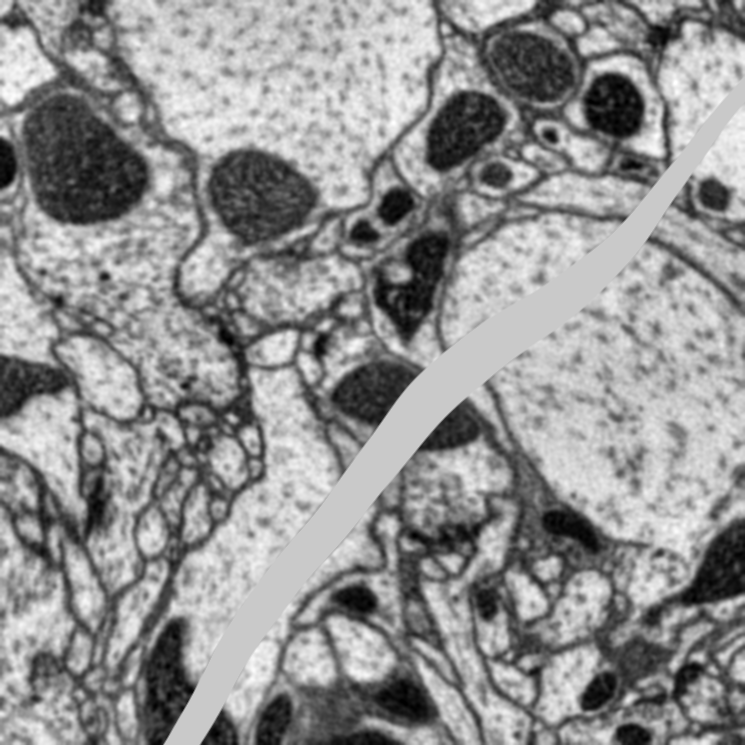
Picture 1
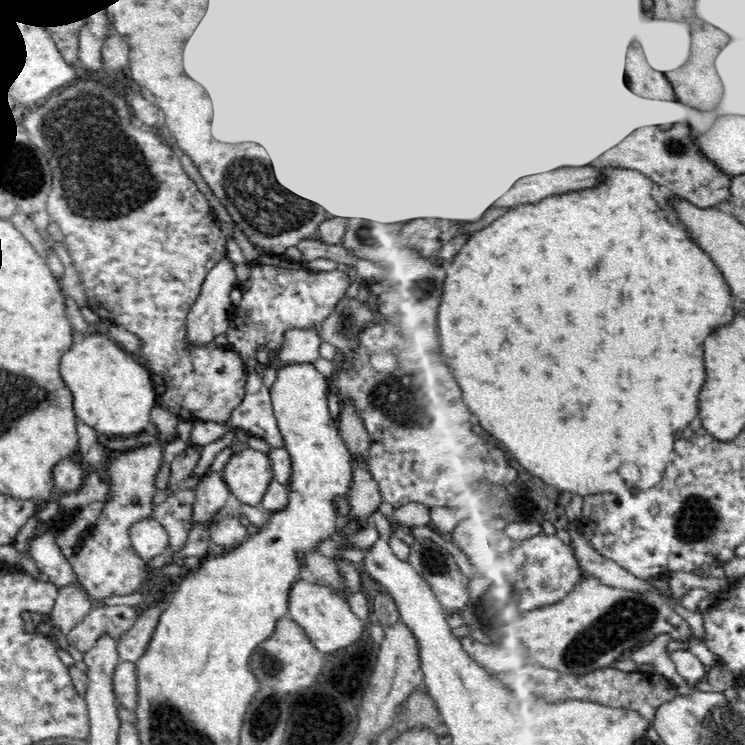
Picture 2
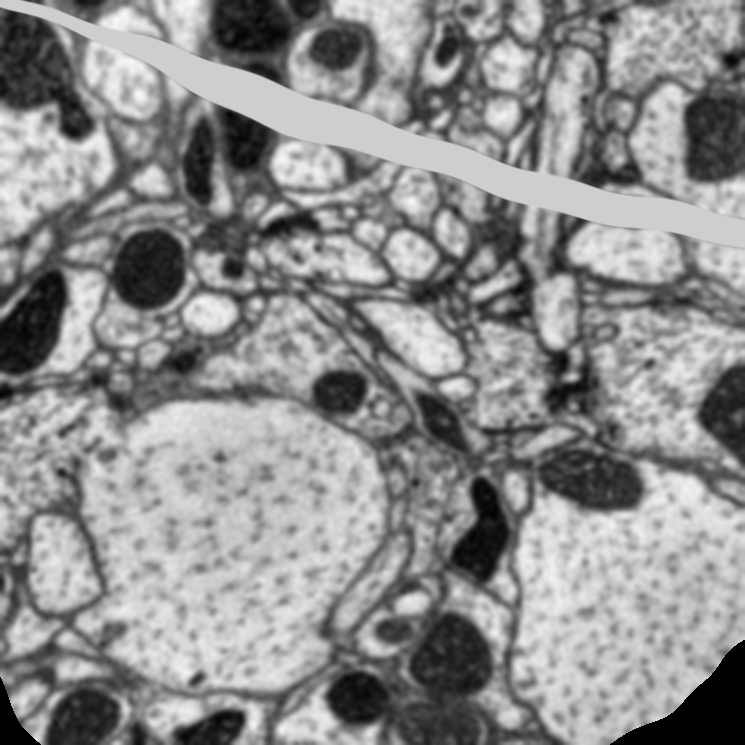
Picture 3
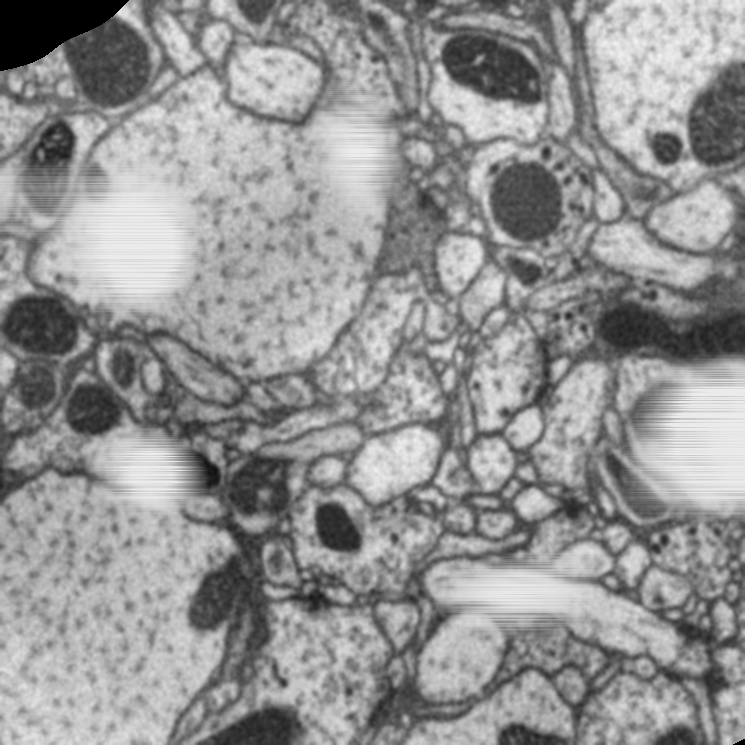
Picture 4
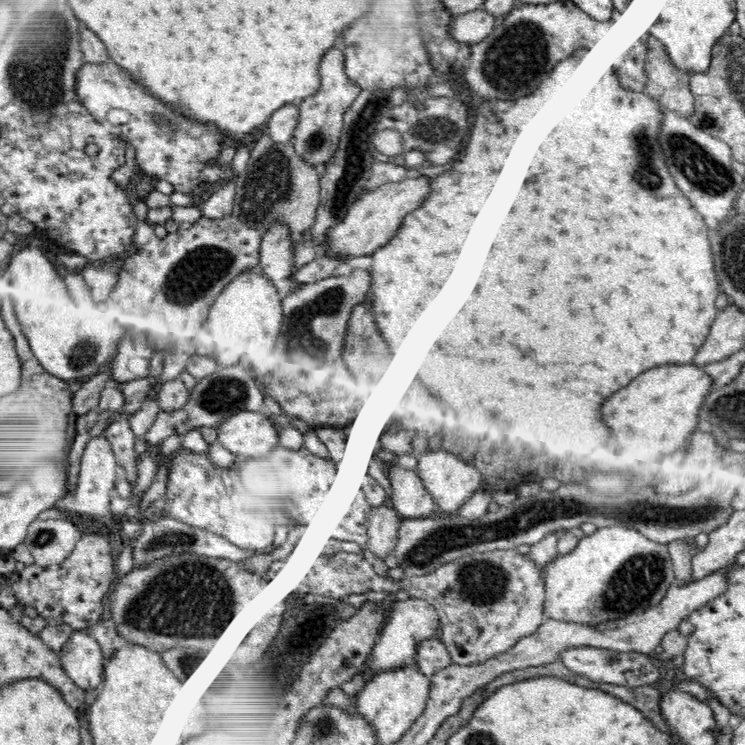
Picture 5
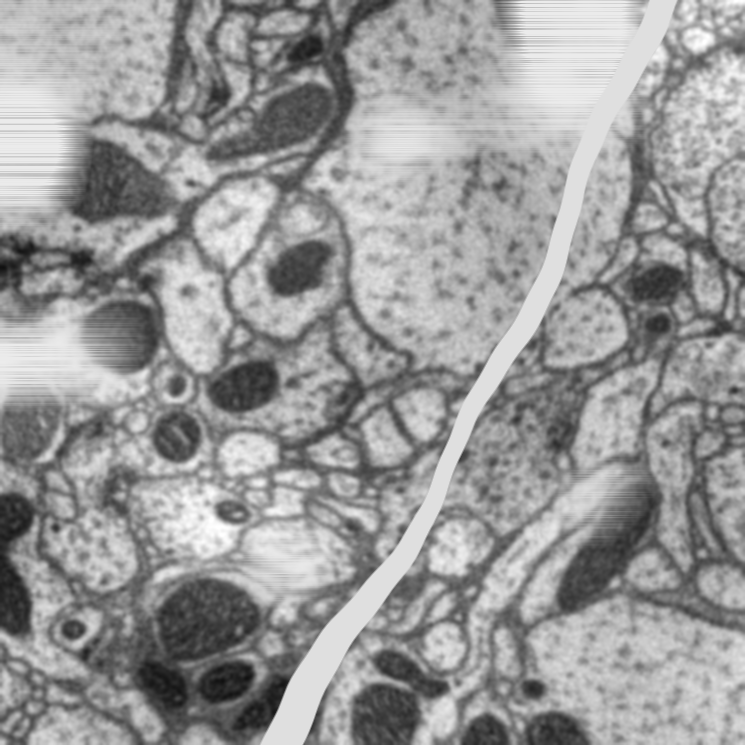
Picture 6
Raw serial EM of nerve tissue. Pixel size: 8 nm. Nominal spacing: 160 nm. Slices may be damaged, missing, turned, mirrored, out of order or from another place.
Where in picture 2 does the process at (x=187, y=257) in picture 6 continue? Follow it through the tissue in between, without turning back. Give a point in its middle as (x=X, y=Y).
(x=194, y=683)

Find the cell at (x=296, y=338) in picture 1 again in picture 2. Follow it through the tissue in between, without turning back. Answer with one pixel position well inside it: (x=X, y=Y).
(x=301, y=347)

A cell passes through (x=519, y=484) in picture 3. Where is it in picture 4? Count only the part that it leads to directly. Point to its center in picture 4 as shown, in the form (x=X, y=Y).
(x=212, y=506)

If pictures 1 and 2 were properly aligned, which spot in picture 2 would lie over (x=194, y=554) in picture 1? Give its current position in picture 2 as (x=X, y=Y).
(x=210, y=577)

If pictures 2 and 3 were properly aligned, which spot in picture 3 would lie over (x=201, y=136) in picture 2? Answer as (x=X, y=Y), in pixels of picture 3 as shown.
(x=659, y=491)

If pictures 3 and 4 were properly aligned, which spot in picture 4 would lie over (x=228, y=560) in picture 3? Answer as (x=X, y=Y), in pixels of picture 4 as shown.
(x=222, y=202)

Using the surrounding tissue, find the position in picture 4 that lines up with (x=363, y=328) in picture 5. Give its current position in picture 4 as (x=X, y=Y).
(x=336, y=377)

